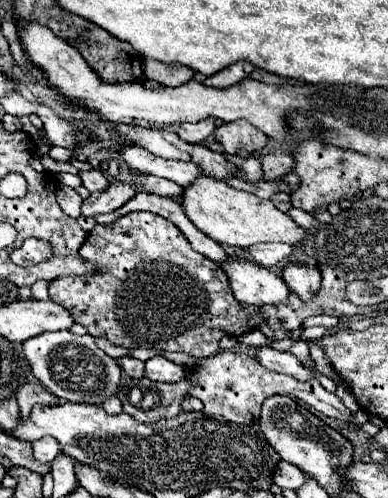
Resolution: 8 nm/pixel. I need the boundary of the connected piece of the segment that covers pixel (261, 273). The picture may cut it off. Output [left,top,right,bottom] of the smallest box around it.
[220,257,288,305]

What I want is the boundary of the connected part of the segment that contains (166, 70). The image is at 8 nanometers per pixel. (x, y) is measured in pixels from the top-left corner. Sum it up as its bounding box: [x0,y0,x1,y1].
[144,59,194,87]

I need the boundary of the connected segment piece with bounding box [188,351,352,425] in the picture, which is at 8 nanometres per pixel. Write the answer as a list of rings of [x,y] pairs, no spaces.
[[[220,351],[218,355],[202,359],[200,367],[192,369],[188,379],[192,383],[189,394],[198,397],[204,403],[204,413],[206,415],[220,415],[232,423],[254,425],[260,419],[260,407],[262,407],[264,399],[268,399],[270,395],[292,395],[296,399],[302,399],[312,409],[320,411],[324,417],[332,417],[332,419],[346,421],[346,423],[352,421],[352,411],[344,407],[344,403],[338,399],[336,393],[328,393],[320,385],[318,379],[298,381],[290,375],[268,371],[248,353]]]

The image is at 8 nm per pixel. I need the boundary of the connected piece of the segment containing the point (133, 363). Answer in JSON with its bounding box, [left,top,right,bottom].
[120,357,144,379]

